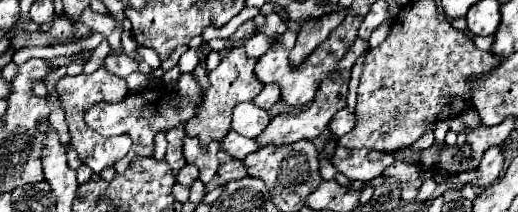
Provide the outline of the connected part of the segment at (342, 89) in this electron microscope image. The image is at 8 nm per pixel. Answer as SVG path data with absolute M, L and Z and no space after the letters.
M356 40L350 50L346 52L346 56L342 58L340 66L338 66L338 80L326 80L318 92L316 92L316 98L314 102L302 110L302 112L296 112L296 114L276 114L272 116L272 122L266 126L266 130L256 138L258 140L258 146L282 146L282 144L292 144L292 142L298 142L298 140L314 140L316 136L322 134L322 130L328 126L328 122L332 120L332 116L346 106L346 94L348 94L348 80L350 80L350 70L356 62L356 58L368 50L368 42L366 40Z

